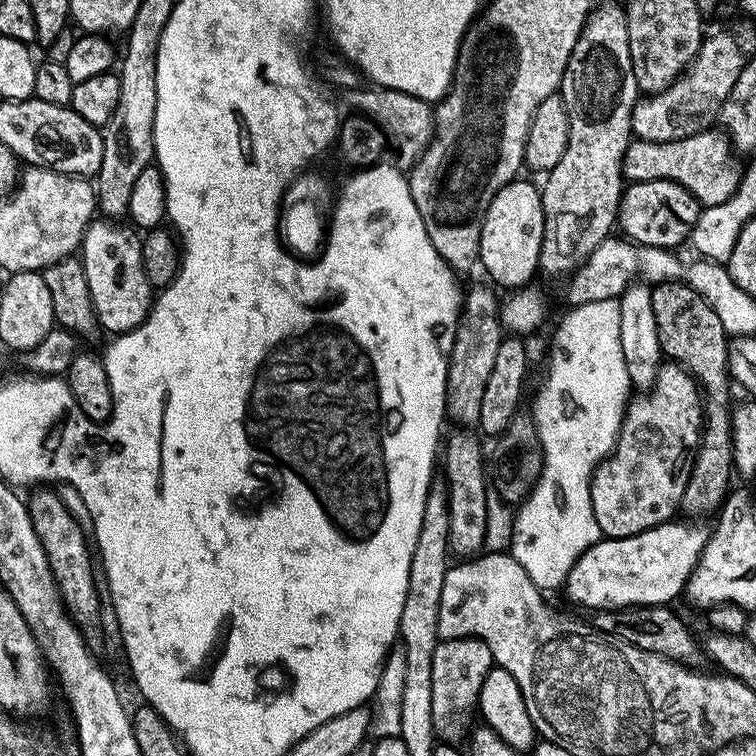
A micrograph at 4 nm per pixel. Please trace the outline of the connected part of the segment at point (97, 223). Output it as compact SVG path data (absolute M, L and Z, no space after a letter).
M96 218L84 231L84 240L78 249L96 317L105 333L123 334L134 330L146 319L154 303L154 289L142 266L142 240L136 235L137 229L127 223Z

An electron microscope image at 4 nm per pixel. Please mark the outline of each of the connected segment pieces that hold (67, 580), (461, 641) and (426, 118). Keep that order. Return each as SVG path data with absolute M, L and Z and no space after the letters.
M36 490L31 497L27 497L28 513L32 515L34 530L38 530L38 538L48 555L60 597L64 600L64 607L68 615L77 624L87 625L87 620L92 620L100 612L100 592L96 589L96 572L92 569L94 552L90 547L90 536L84 533L85 525L75 520L62 504L59 491Z
M472 636L441 640L434 650L434 667L430 673L434 686L432 713L437 741L460 742L460 739L463 741L469 735L473 727L472 716L474 720L478 712L482 682L486 682L486 674L490 674L493 666L490 646L486 646L486 642L476 640Z
M376 86L349 88L343 93L344 100L353 113L368 116L384 131L385 141L396 151L395 159L401 172L407 174L416 165L417 156L421 156L432 141L432 133L436 131L434 108L429 101L419 100L405 92L390 90Z

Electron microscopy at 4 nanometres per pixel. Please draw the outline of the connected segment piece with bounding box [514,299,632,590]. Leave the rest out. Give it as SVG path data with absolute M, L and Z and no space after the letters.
M619 299L586 302L569 307L552 336L552 349L548 352L548 373L532 400L530 415L536 424L538 438L544 451L544 465L532 492L515 509L516 560L526 570L537 588L549 590L565 583L570 570L582 554L602 538L594 518L590 498L592 475L596 467L616 448L624 412L628 408L632 383L626 374L626 358L622 358L622 334L618 334Z

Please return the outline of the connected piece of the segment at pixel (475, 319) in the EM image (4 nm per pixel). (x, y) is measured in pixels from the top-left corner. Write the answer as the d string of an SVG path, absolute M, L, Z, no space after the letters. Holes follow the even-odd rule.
M487 283L476 284L462 296L460 319L456 322L456 335L452 337L448 352L448 385L446 386L446 416L456 426L478 425L482 407L482 393L494 366L498 346L506 338L500 323L501 301L496 300L497 289ZM485 284L485 285L484 285ZM488 287L488 288L487 288ZM496 291L496 292L495 292Z

